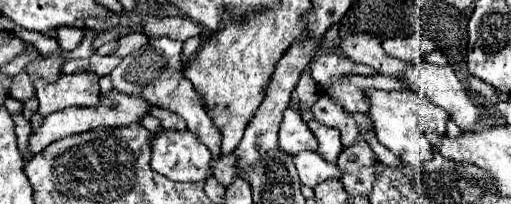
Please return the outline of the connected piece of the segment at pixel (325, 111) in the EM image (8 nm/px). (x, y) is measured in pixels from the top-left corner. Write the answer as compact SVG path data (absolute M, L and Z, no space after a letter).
M322 95L312 107L310 107L312 115L316 121L328 125L328 127L334 127L342 133L342 145L348 147L354 143L356 135L358 135L358 125L354 123L354 119L346 113L346 111L340 111L340 107L336 107L336 103L332 103L332 97L328 95Z

